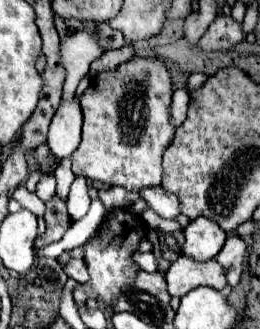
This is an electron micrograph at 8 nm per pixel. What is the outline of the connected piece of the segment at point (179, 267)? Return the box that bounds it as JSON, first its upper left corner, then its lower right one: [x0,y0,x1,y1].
[165,256,227,298]

